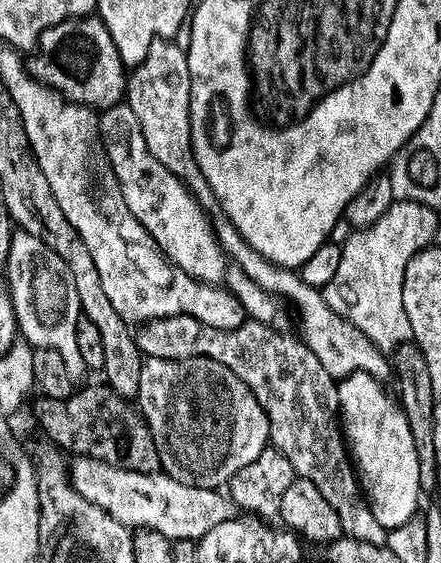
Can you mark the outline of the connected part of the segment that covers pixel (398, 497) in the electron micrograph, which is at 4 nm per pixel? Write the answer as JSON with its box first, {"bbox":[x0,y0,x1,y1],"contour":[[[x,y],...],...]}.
{"bbox":[338,372,420,529],"contour":[[[352,372],[338,383],[338,413],[344,442],[352,456],[366,502],[376,521],[391,529],[404,525],[419,510],[420,465],[416,462],[412,429],[408,429],[402,408],[382,386],[368,373]]]}

